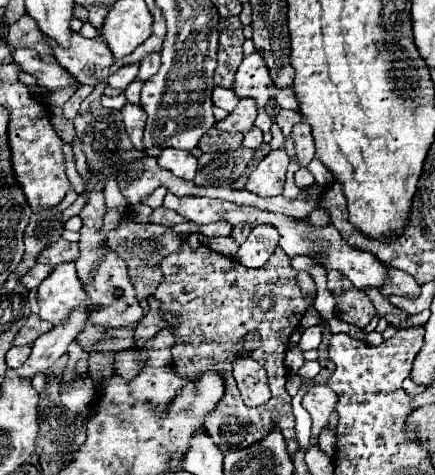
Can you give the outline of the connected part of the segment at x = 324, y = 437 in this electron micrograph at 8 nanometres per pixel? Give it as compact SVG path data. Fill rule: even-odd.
M324 427L324 431L320 433L320 447L322 447L328 455L334 455L334 447L336 447L336 433L330 431L328 427Z

